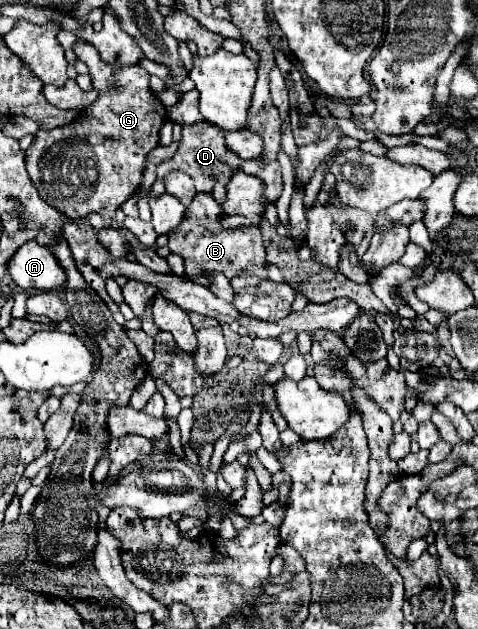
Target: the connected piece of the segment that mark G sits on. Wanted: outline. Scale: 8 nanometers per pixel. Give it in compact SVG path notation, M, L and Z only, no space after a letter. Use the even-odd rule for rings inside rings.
M83 40L73 44L73 52L87 64L93 86L101 94L77 114L73 124L35 134L35 142L27 148L27 172L39 196L63 216L85 218L91 212L99 212L105 218L113 218L115 210L137 194L147 154L159 146L159 130L167 110L151 92L149 74L141 66L113 70ZM113 84L117 90L111 90Z

